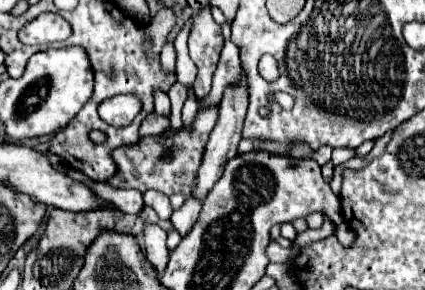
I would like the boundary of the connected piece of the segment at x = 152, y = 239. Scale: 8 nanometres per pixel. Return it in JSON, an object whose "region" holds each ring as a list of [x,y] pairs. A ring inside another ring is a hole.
{"region":[[[150,224],[144,228],[144,240],[146,240],[146,258],[158,270],[158,274],[162,274],[170,254],[170,250],[166,248],[166,232],[160,226]]]}

